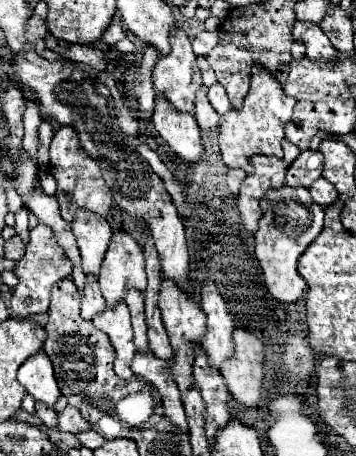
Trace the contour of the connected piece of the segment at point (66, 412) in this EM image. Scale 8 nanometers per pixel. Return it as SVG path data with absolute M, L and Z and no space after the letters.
M66 406L62 412L58 412L58 428L64 432L78 434L78 432L88 430L90 426L88 426L88 422L84 422L84 418L80 416L80 412L74 406Z

